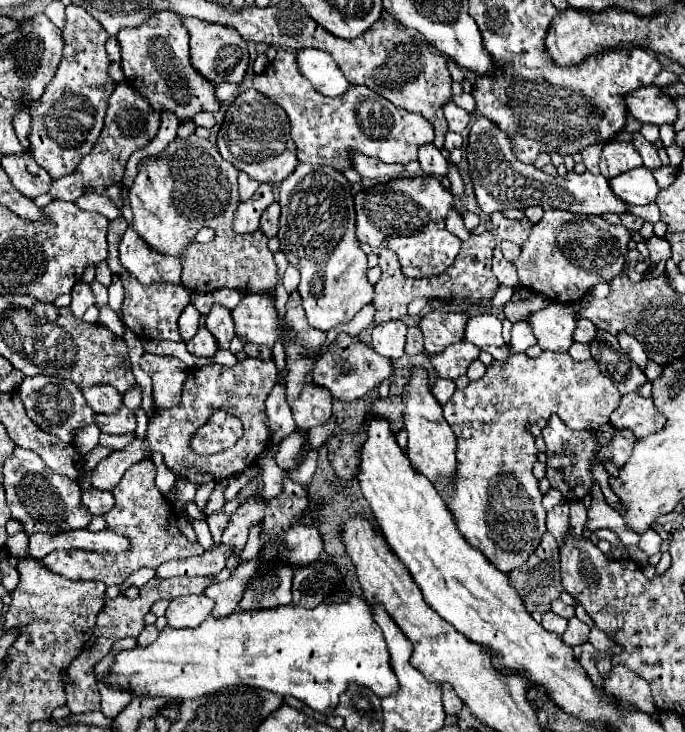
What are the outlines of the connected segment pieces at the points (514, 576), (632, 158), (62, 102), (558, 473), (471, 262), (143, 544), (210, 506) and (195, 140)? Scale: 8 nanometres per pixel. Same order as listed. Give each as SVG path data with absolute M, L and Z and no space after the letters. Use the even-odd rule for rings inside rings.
M545 532L541 544L529 556L529 560L523 566L509 572L509 582L519 592L529 614L547 612L551 608L551 602L561 596L563 584L561 584L561 570L559 570L559 548L557 548L555 538L549 532Z
M611 140L605 144L605 148L601 152L601 162L599 162L601 174L605 178L613 178L617 174L623 174L623 172L639 168L639 166L643 166L643 162L631 142Z
M67 6L67 24L63 34L63 58L57 68L57 76L47 84L43 96L31 104L31 146L33 158L43 166L51 178L61 178L75 172L75 166L87 156L103 130L105 110L109 96L115 90L115 80L109 76L111 60L105 50L107 32L103 26L83 8Z
M551 416L547 420L547 426L541 430L541 436L547 444L547 478L551 482L553 488L561 490L563 498L573 500L573 498L583 498L591 484L593 484L593 476L591 476L591 462L599 460L603 462L603 458L613 460L619 468L627 462L627 458L631 456L633 444L635 444L635 436L627 430L627 432L615 432L615 438L611 442L609 448L603 448L595 442L593 432L589 430L571 430L567 428L559 416Z
M487 230L481 236L471 234L467 242L461 244L461 252L457 254L455 262L439 276L431 278L407 278L401 274L399 260L391 250L379 250L379 268L383 272L381 282L375 286L375 324L385 322L385 320L399 320L407 314L407 306L413 298L439 298L439 300L457 300L457 298L467 298L471 302L483 302L487 304L489 298L497 292L499 282L491 272L491 254L495 248L495 236Z
M143 460L135 466L131 466L121 482L113 490L115 496L115 508L105 514L107 526L111 530L117 530L119 534L127 536L131 540L131 550L127 554L99 554L99 552L83 552L83 550L53 550L45 558L41 558L41 564L59 576L65 576L69 580L99 580L107 586L123 584L135 570L149 566L157 568L163 562L175 558L189 558L200 556L205 550L197 542L189 542L177 526L177 519L173 513L173 504L163 498L163 494L155 486L155 464L153 460Z
M227 480L217 482L215 492L211 494L211 498L207 500L207 506L205 506L205 510L203 510L203 514L205 514L205 516L211 516L213 512L217 512L217 510L225 504L225 498L223 498L223 490L225 490L225 486L227 486Z
M189 136L187 140L175 138L163 150L163 154L149 158L141 164L139 174L129 190L129 206L133 210L133 230L147 242L149 248L157 250L165 256L179 258L183 272L181 272L181 284L197 294L211 294L219 288L233 288L243 294L267 294L271 300L275 300L275 288L279 284L277 266L273 262L273 252L267 248L267 236L263 232L251 232L251 234L237 234L233 230L235 212L239 206L237 196L237 174L235 166L231 162L225 162L217 150L215 140L203 140L199 136ZM209 226L215 230L215 240L207 244L199 244L195 240L195 234L199 228Z

